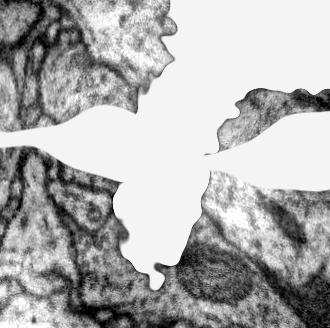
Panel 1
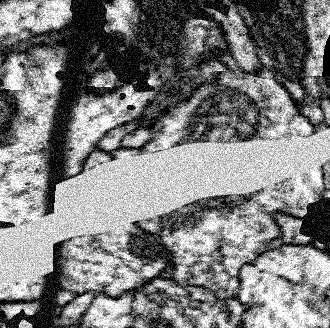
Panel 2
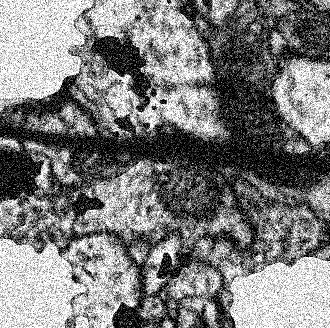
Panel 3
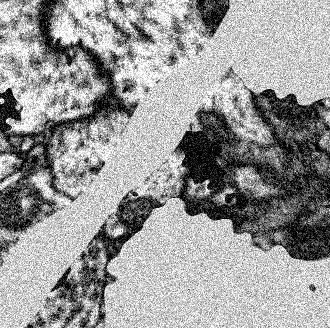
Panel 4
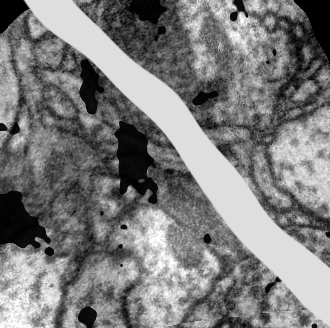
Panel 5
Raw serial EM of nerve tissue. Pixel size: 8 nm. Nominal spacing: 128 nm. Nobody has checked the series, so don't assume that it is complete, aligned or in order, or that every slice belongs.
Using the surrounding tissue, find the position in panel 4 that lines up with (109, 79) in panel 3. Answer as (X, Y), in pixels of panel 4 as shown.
(113, 61)

